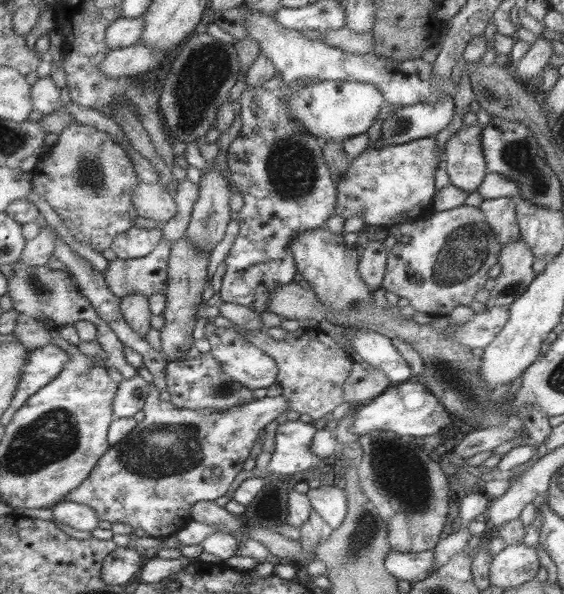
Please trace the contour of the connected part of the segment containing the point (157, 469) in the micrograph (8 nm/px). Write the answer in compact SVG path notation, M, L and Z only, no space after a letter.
M153 385L145 397L142 411L144 418L102 454L89 474L64 500L90 506L99 520L129 524L132 529L141 528L148 536L164 538L175 534L180 528L192 523L190 506L199 501L213 501L225 495L234 476L242 469L245 458L257 433L279 414L288 410L286 398L264 396L251 402L233 406L229 410L189 410L177 408L169 401L159 400L159 391Z

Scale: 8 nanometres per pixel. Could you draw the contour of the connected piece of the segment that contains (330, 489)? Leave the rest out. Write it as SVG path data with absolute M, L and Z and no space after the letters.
M319 486L307 490L311 508L333 529L344 519L346 500L344 492L335 486Z

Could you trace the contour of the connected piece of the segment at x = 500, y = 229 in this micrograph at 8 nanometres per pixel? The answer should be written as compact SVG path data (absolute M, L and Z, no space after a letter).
M512 197L483 199L478 207L501 245L520 237Z

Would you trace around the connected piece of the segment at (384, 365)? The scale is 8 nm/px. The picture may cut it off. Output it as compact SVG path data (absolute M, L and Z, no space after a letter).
M357 327L354 337L350 338L350 346L357 359L377 368L391 384L409 381L413 375L390 339L381 333Z

